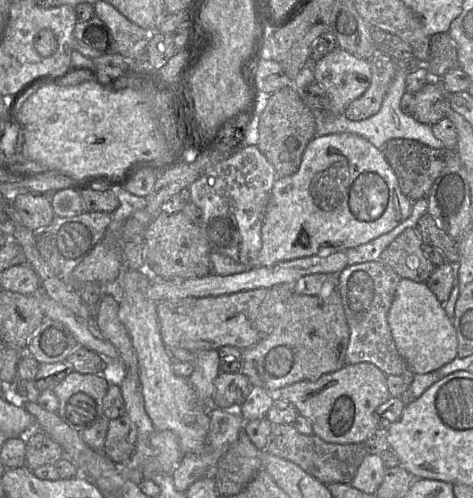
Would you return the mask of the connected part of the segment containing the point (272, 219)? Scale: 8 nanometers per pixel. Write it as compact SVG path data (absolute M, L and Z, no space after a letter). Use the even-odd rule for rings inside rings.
M335 133L314 137L305 148L298 171L291 176L278 177L274 182L261 229L262 247L257 258L257 266L271 266L278 262L298 258L347 251L394 229L411 215L412 207L413 201L401 192L396 175L384 154L367 139L353 133Z

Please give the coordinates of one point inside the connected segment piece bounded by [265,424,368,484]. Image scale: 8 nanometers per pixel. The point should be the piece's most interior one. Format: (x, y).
(327, 462)

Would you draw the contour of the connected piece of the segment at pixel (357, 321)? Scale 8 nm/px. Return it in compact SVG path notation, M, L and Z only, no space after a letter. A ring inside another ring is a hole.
M379 260L348 265L336 276L336 290L341 296L346 321L350 330L345 364L372 363L386 375L402 375L407 370L407 364L396 348L388 323L388 313L401 279L396 272Z

